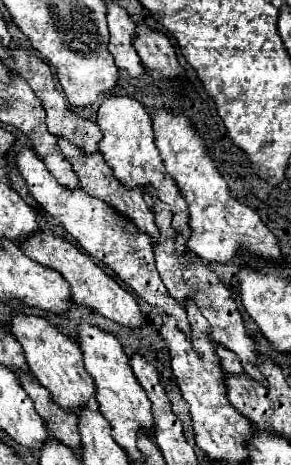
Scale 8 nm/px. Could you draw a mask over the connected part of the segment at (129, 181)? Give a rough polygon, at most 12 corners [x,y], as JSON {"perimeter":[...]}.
{"perimeter":[[111,95],[99,151],[127,189],[153,187],[173,211],[187,261],[189,213],[155,147],[149,113]]}

